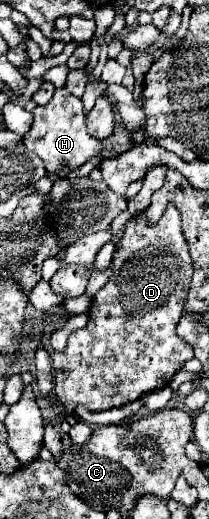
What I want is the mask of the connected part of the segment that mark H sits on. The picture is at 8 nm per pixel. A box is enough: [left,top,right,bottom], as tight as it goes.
[23,87,101,177]

